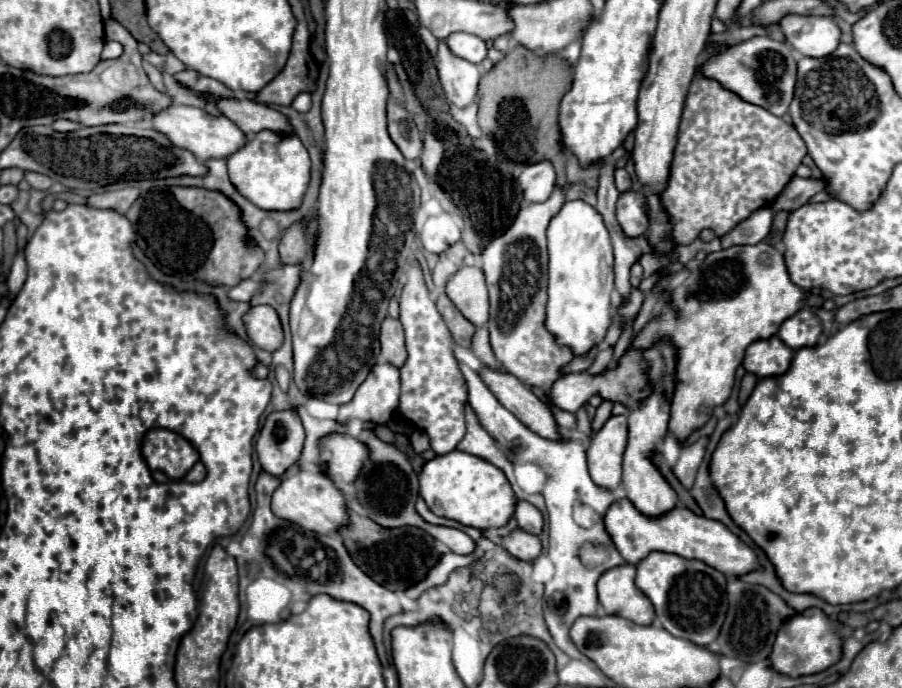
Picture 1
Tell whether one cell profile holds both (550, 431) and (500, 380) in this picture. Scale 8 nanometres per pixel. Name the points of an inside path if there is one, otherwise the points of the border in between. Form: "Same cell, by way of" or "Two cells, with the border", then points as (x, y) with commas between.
Same cell, by way of (509, 394)

